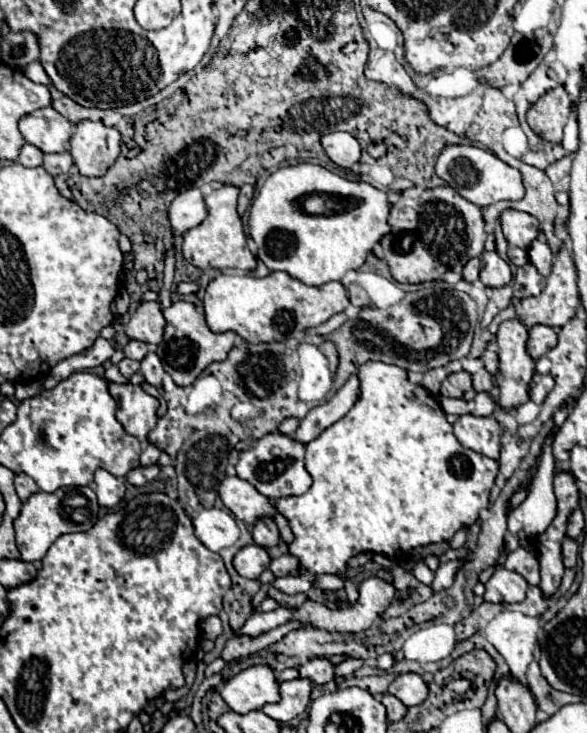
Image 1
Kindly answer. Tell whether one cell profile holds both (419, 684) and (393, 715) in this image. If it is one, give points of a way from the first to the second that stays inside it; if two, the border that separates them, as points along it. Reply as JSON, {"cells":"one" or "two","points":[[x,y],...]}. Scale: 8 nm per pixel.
{"cells":"two","points":[[387,692],[398,697],[398,699],[400,699],[400,701],[402,701],[402,703],[404,703],[404,705],[406,705],[406,707],[409,708]]}

